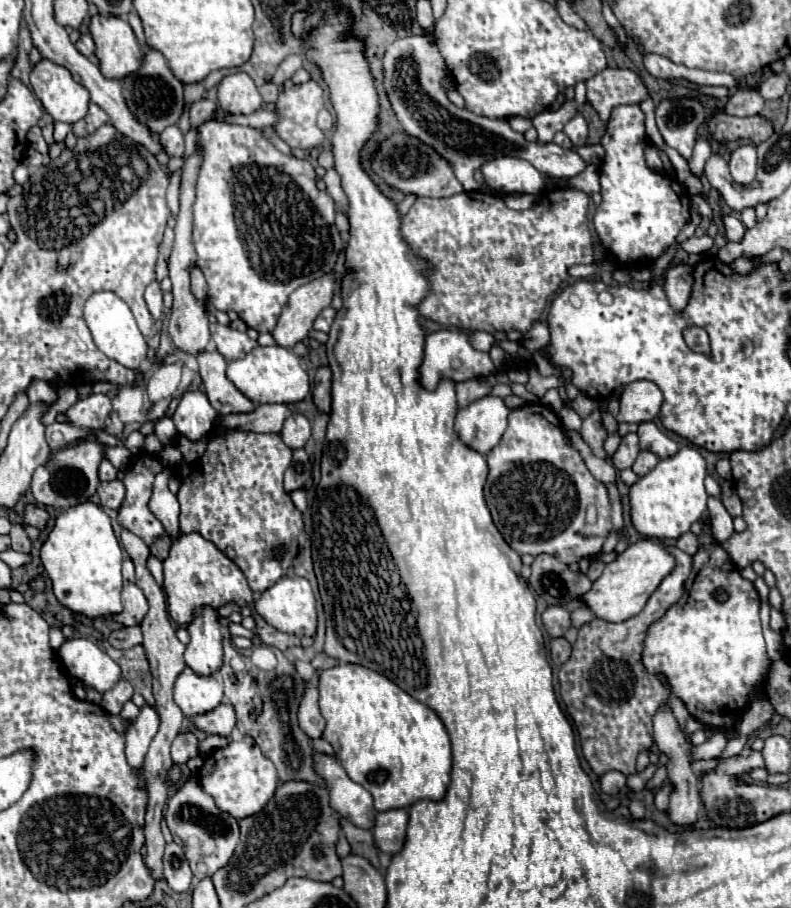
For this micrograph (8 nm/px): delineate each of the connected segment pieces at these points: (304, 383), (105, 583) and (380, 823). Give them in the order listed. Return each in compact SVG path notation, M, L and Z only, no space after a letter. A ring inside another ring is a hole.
M257 345L243 359L229 361L227 379L253 403L297 403L309 393L309 377L303 371L299 357L293 349L279 345L261 347Z
M87 501L69 507L55 519L55 527L41 547L41 561L53 583L57 601L73 613L85 615L89 619L99 619L113 617L123 609L123 551L113 533L109 515L97 503Z
M391 809L391 811L383 811L375 815L373 837L381 853L395 855L399 853L399 849L403 849L407 819L409 817L405 809Z

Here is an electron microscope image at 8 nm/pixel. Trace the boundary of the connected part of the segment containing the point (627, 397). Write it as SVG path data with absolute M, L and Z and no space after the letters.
M633 381L625 385L621 393L621 411L617 415L619 423L643 423L653 421L663 403L663 393L653 381Z

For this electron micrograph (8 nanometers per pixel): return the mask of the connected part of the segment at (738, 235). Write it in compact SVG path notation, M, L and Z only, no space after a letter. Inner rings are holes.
M725 215L723 217L723 225L725 225L725 235L729 241L739 243L745 235L745 225L735 217L735 215Z

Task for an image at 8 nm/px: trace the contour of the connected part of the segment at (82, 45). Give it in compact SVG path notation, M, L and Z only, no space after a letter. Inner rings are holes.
M81 33L81 37L79 37L79 41L77 41L75 47L77 47L85 57L89 57L89 55L95 51L95 43L93 43L93 39L91 39L89 33Z

